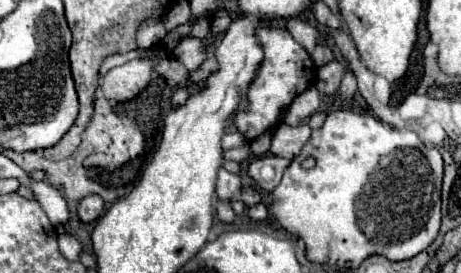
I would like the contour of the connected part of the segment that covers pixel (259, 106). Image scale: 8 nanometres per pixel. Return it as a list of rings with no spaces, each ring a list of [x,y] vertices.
[[[258,27],[258,37],[264,49],[264,61],[254,83],[248,87],[248,109],[236,113],[234,121],[238,131],[248,139],[256,139],[266,129],[276,127],[280,121],[282,111],[294,101],[296,93],[306,91],[316,81],[316,67],[310,55],[304,51],[302,45],[294,41],[294,37],[286,29],[272,29],[272,27]]]

